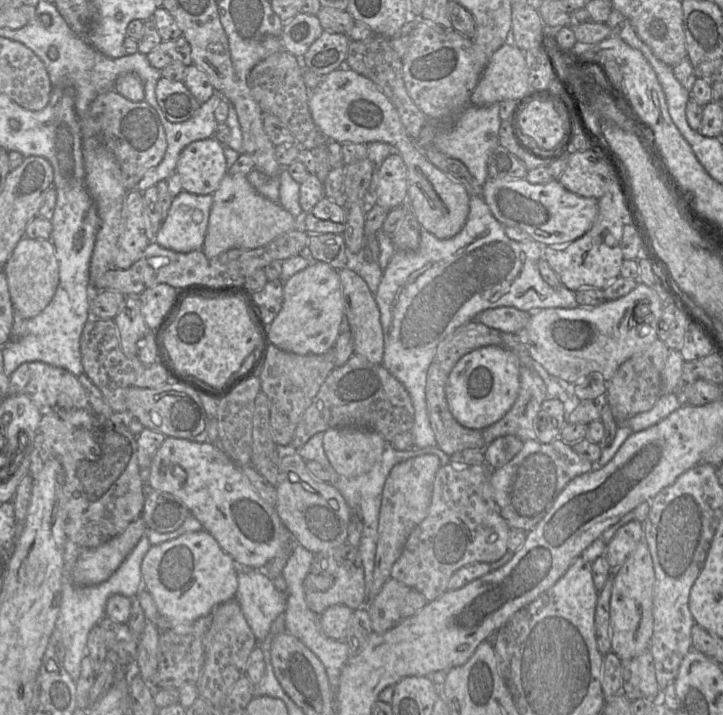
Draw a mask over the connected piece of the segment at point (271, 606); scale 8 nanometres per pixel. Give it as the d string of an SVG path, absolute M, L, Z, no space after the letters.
M237 565L238 589L235 600L239 603L242 613L259 644L270 633L275 619L285 610L285 594L276 589L273 581L259 569L240 568Z

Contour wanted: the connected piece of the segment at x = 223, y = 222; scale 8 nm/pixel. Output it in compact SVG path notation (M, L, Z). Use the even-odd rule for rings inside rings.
M227 173L213 194L209 225L202 251L212 259L230 249L245 250L263 247L279 236L301 227L301 218L293 216L280 203L258 193L243 174Z

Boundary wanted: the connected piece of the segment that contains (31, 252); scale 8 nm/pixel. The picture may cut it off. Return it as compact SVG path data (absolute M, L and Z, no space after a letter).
M23 237L13 250L3 271L7 277L14 311L18 311L25 319L39 315L49 305L60 282L59 262L50 239Z

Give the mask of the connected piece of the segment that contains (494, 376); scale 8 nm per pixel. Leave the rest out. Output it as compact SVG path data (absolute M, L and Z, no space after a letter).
M504 346L478 348L463 356L452 369L446 384L446 398L453 417L462 426L483 430L501 420L512 408L520 390L517 355Z

